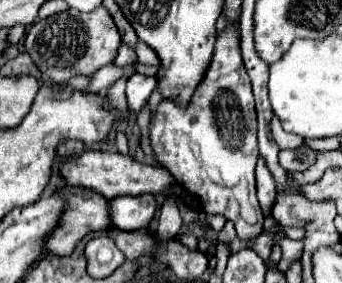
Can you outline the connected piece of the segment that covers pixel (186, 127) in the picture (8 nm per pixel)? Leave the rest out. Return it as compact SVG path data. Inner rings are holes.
M229 23L229 27L225 27L217 35L213 59L187 105L179 105L177 99L161 99L149 123L149 143L155 153L155 159L173 173L177 183L189 195L199 199L201 211L221 213L231 219L235 223L239 239L253 239L263 231L264 215L255 195L255 163L259 157L257 115L251 79L241 59L239 23Z

